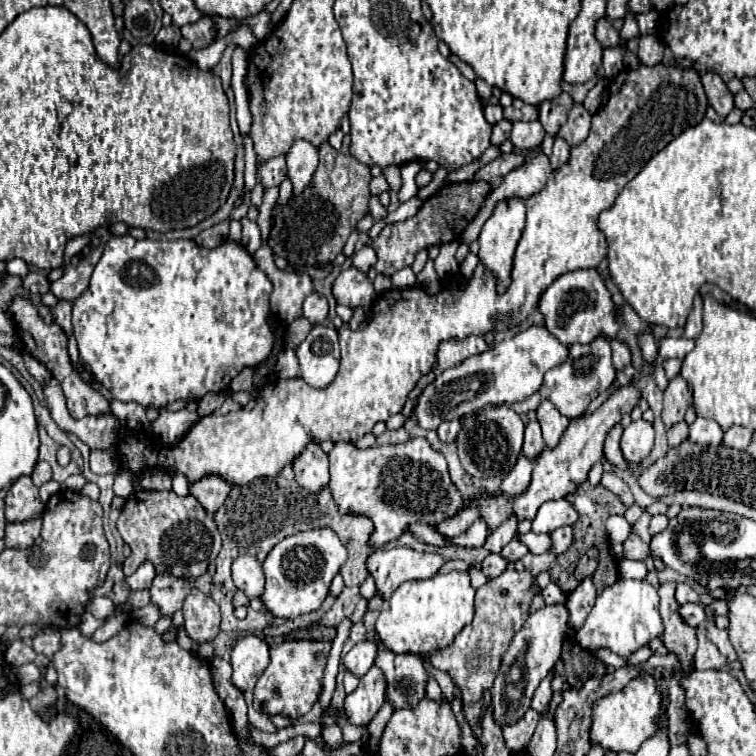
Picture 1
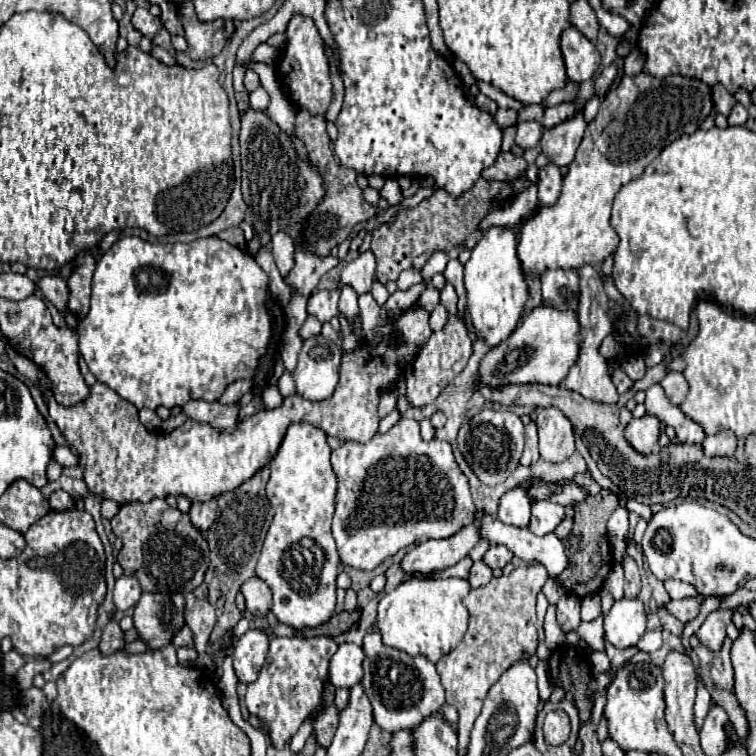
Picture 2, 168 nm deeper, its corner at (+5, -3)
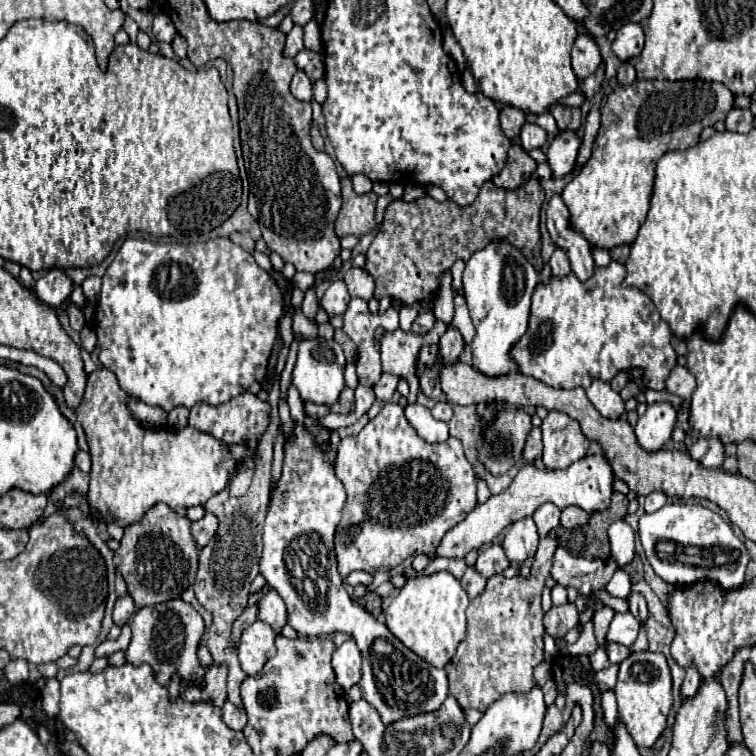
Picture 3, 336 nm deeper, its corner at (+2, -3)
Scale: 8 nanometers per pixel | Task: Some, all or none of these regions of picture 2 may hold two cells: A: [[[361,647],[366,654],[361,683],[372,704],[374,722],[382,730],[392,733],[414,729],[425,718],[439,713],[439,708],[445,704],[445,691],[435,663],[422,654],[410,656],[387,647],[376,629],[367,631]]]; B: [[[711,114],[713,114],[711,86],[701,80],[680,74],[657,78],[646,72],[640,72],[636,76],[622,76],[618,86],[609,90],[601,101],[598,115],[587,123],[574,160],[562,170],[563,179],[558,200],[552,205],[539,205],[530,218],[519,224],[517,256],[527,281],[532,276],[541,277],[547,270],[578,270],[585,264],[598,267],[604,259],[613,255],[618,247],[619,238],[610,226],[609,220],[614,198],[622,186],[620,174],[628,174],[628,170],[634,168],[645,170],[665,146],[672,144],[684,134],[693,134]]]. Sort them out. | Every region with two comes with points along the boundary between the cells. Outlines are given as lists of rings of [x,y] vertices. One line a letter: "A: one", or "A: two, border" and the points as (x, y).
A: one
B: one

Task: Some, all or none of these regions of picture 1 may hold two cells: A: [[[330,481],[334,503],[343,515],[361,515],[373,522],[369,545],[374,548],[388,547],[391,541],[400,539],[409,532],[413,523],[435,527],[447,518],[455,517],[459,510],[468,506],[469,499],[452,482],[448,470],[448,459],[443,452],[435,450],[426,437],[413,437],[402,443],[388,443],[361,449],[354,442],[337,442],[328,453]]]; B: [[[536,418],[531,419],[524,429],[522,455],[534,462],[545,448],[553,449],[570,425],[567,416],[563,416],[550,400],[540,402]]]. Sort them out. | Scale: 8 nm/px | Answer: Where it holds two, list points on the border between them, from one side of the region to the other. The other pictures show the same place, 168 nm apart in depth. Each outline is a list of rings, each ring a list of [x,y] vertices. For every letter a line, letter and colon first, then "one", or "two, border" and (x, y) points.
A: one
B: two, border (537, 419), (542, 440), (546, 447)

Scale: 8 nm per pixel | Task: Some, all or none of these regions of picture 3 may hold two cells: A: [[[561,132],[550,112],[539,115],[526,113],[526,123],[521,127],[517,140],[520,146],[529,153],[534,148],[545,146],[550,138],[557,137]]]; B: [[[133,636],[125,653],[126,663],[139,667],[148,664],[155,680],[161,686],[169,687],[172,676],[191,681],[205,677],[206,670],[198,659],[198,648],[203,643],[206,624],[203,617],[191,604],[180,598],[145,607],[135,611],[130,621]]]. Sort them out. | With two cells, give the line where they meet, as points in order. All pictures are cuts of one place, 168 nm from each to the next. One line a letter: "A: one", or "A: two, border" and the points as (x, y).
A: two, border (526, 121), (540, 125), (549, 138)
B: one

